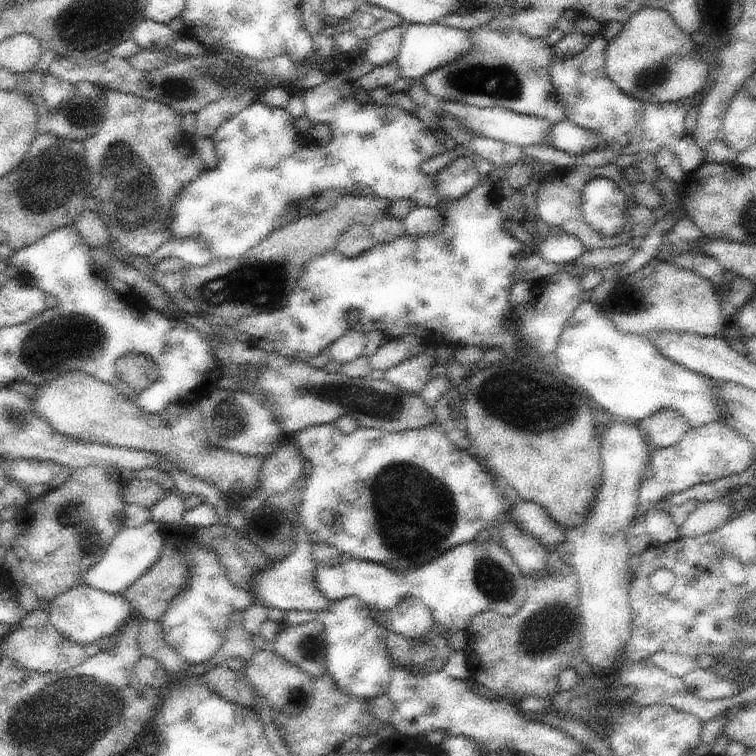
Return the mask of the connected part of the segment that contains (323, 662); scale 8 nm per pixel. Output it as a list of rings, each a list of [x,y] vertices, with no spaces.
[[[310,619],[304,625],[282,624],[277,640],[269,648],[315,680],[323,676],[327,672],[327,651],[322,622]]]

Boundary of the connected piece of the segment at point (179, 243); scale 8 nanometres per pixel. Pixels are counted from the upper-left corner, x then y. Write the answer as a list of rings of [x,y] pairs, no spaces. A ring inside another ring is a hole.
[[[173,238],[170,242],[162,244],[148,261],[157,266],[162,260],[168,258],[180,258],[185,263],[186,268],[191,266],[203,267],[212,261],[210,247],[197,238]]]

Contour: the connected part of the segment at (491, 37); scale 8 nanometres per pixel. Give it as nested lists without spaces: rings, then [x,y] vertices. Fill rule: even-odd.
[[[488,26],[468,32],[470,51],[421,79],[428,94],[438,101],[458,102],[475,108],[501,107],[548,120],[554,125],[567,120],[554,84],[551,84],[553,48],[546,37],[529,38],[517,29],[509,28],[505,32],[490,30]]]

